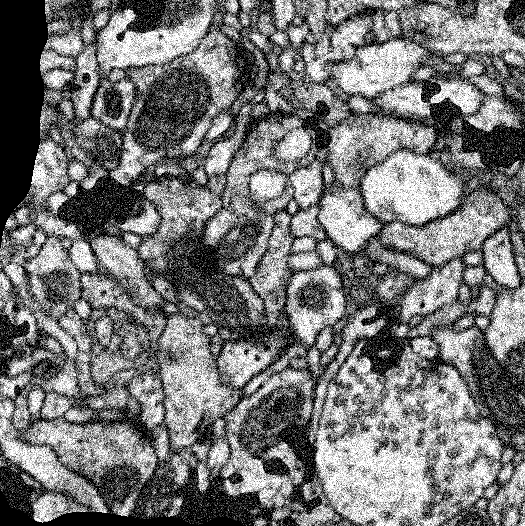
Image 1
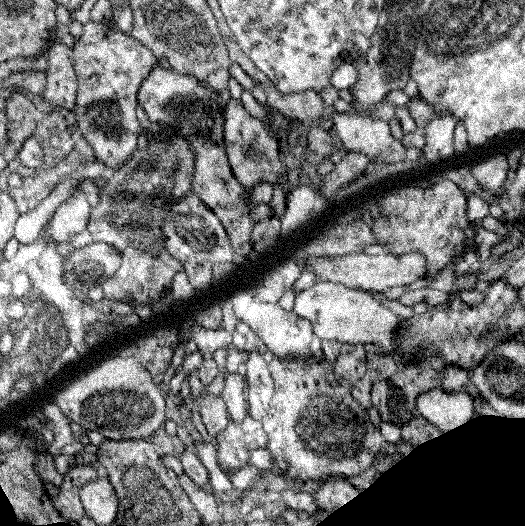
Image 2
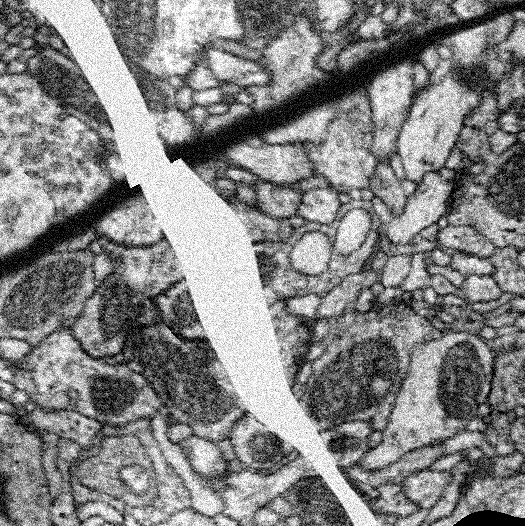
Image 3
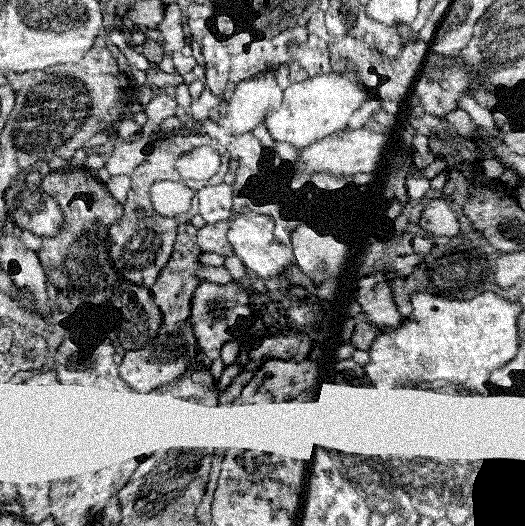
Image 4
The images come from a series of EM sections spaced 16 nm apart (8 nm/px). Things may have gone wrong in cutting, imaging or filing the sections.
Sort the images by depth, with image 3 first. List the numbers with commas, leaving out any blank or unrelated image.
3, 2, 4, 1

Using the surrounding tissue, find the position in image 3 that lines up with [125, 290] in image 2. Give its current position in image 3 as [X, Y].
[289, 364]

